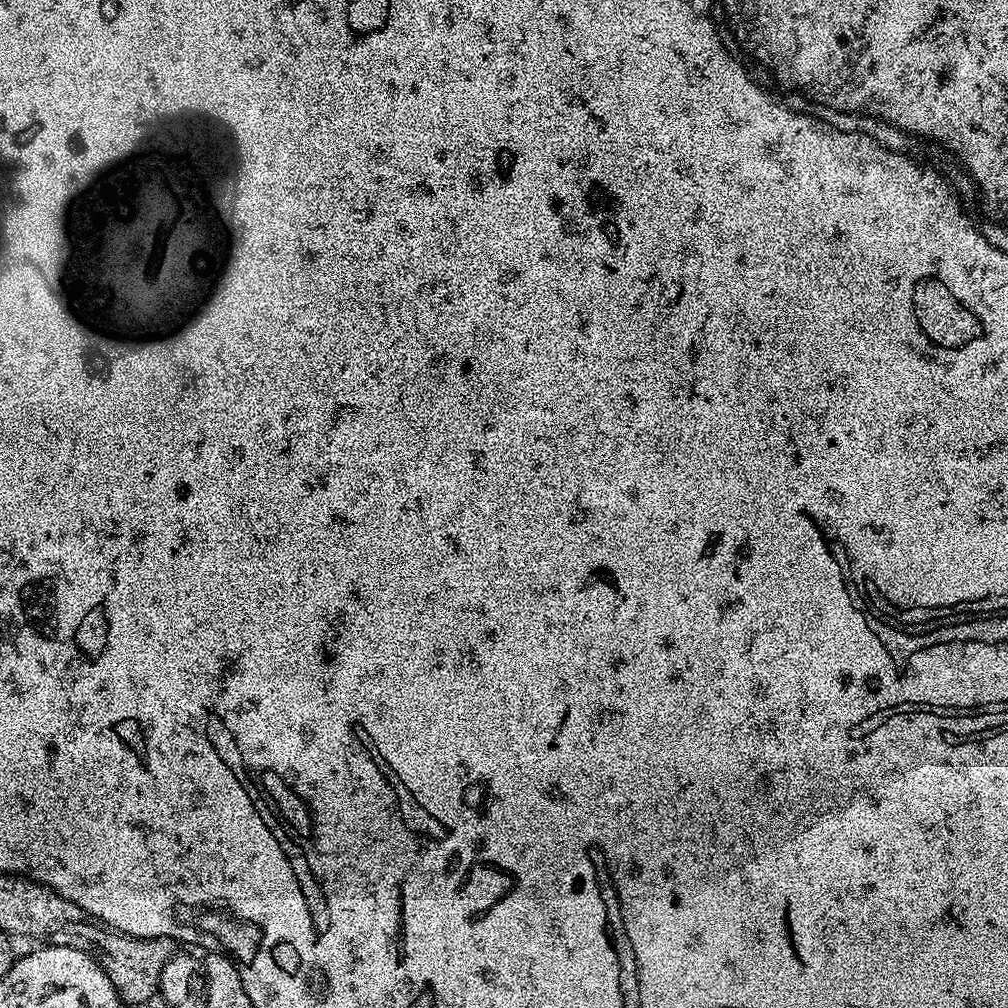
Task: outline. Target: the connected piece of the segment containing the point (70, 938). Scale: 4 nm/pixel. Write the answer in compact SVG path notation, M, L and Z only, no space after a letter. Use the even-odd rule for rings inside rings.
M84 918L73 920L70 924L63 924L51 933L50 940L58 946L82 950L92 957L110 978L120 999L128 1006L144 1004L152 995L154 997L157 995L163 967L178 952L177 941L170 938L125 936L122 932L114 932L110 928L103 927L96 922L89 922Z

